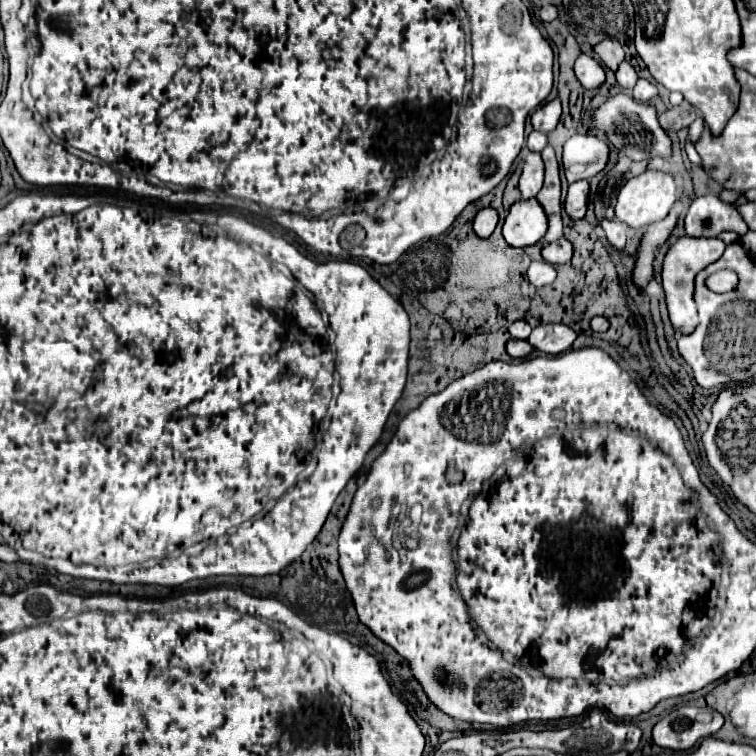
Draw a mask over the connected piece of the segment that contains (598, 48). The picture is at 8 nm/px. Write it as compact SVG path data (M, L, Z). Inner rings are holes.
M607 37L607 39L601 41L601 43L597 43L597 45L593 47L593 51L599 55L599 59L601 59L611 71L615 71L617 65L625 59L625 53L623 53L621 43L615 41L615 39L611 39L611 37Z

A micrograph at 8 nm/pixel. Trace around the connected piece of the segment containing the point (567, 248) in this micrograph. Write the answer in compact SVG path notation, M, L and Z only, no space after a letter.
M561 237L561 239L553 241L553 243L547 243L547 245L541 249L541 255L543 255L543 259L545 259L547 263L559 265L559 263L567 263L567 261L571 259L573 247L571 247L571 243L569 243L565 237Z

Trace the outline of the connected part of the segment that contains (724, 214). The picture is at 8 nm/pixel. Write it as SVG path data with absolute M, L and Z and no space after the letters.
M715 195L697 197L685 215L685 235L717 237L721 231L737 231L745 235L747 225L737 209Z

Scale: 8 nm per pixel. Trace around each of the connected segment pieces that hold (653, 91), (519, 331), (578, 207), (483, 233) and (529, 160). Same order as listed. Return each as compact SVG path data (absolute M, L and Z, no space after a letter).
M639 77L635 87L631 89L631 95L635 97L635 101L651 101L657 95L657 87L653 83L649 83L647 79Z
M515 321L515 323L511 323L509 333L513 339L527 339L531 333L531 325L527 321Z
M577 181L569 185L567 197L565 197L565 211L573 221L585 217L587 193L589 193L589 181Z
M481 209L481 211L475 215L473 229L475 229L475 233L477 233L479 237L487 239L487 237L493 233L497 221L499 221L499 217L497 217L497 211L495 211L495 209Z
M523 151L523 173L519 177L519 191L523 199L535 197L543 185L543 161L539 153Z

